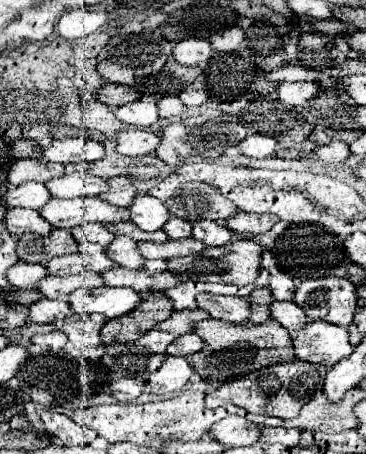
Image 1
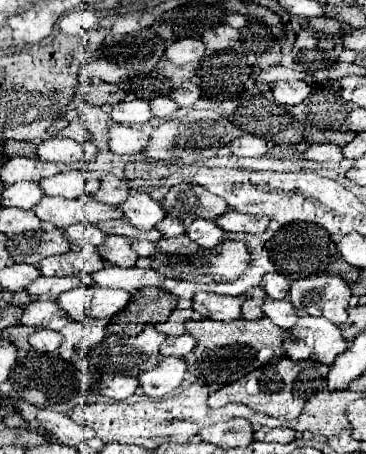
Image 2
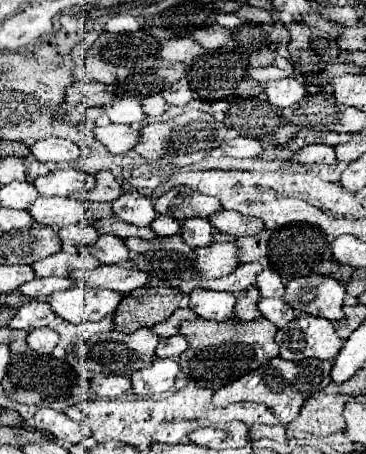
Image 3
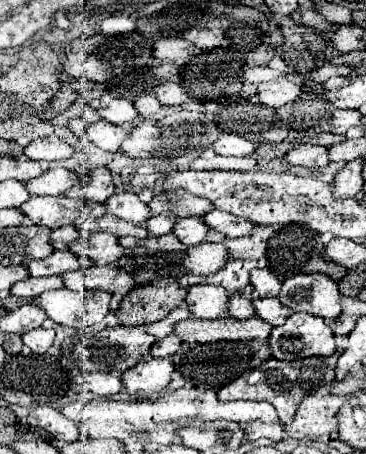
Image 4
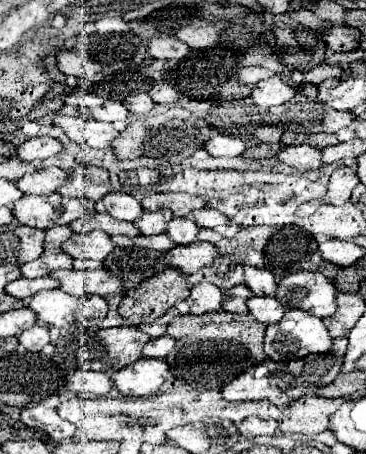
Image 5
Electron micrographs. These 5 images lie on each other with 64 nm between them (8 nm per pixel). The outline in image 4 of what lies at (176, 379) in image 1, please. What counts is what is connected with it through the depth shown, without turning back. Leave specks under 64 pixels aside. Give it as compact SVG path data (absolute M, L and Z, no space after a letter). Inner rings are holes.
M142 360L140 364L128 368L128 372L122 374L122 386L124 392L128 392L134 398L146 398L150 394L156 394L166 388L174 372L174 364L164 360Z

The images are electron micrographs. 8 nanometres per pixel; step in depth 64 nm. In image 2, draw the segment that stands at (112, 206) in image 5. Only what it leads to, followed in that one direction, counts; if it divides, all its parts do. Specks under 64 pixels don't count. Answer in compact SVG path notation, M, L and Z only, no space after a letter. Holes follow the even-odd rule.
M132 192L118 208L124 212L124 218L140 230L152 230L156 222L166 216L160 202L152 200L144 192Z

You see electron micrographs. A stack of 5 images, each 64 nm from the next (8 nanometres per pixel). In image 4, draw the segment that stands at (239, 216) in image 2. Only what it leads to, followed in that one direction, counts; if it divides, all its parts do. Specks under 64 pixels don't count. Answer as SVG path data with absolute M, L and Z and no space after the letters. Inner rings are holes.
M210 210L206 216L202 216L202 220L204 224L208 224L208 228L214 228L228 238L246 236L254 228L254 224L250 224L248 220L240 220L238 216L232 216L222 210Z

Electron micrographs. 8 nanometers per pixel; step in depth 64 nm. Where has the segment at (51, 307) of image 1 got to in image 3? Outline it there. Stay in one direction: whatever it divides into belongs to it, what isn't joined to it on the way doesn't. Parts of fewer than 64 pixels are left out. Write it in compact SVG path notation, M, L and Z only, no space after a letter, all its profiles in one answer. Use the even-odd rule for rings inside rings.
M32 300L28 304L24 304L22 308L16 310L14 318L8 320L8 328L14 330L34 330L34 328L42 328L48 326L48 322L54 320L54 314L50 310L50 306L44 300Z

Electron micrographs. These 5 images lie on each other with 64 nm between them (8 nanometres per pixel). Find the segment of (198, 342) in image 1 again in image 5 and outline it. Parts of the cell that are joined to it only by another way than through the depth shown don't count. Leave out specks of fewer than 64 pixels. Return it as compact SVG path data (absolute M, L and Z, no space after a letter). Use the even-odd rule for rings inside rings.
M170 336L152 338L152 340L144 346L144 358L164 358L174 346L176 346L176 340L170 338Z

